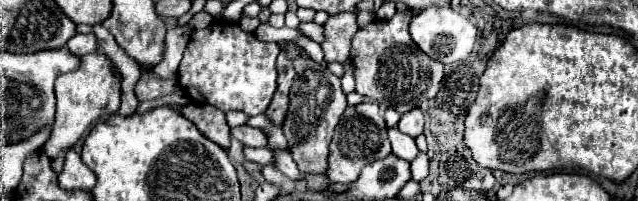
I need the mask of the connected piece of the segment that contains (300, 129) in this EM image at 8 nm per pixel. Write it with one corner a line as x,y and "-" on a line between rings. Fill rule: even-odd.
283,45
283,49
287,49
295,57
297,69
297,77
289,93
289,111
283,121
283,133
289,143
289,153
293,155
293,161
297,163
299,171
323,175
327,173
327,153
333,129
347,107
347,95
343,93
341,77
333,75
325,63
315,63
313,59
303,57
301,51
287,45

